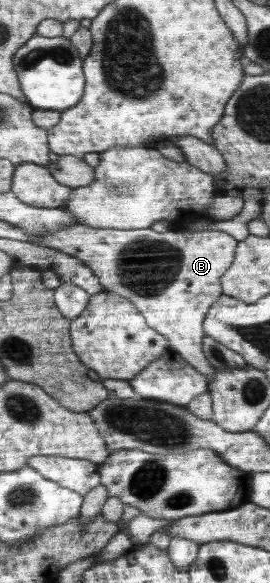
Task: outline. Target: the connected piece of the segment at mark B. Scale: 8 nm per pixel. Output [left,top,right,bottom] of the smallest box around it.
[40,224,238,381]

